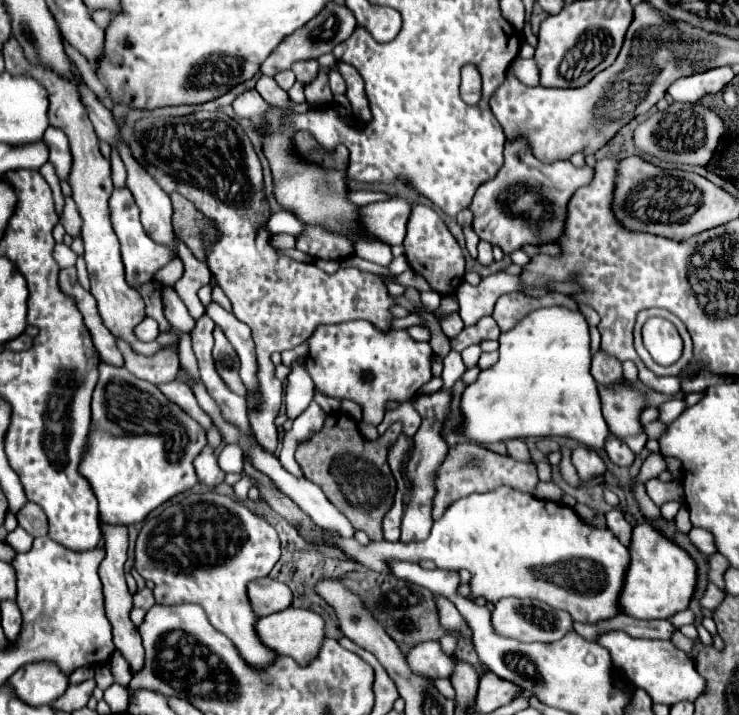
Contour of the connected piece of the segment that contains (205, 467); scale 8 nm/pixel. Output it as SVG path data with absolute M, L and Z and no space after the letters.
M212 446L202 448L202 452L194 460L194 468L196 468L196 476L200 484L214 488L224 482L224 472L216 464L216 450Z

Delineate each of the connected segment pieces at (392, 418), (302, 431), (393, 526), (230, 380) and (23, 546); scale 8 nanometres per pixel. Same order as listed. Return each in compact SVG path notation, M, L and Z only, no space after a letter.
M408 400L408 402L402 402L396 410L386 412L382 424L378 426L378 433L380 435L384 434L394 422L402 422L402 424L404 424L402 432L404 432L406 436L414 436L414 434L416 434L416 430L420 428L420 416L418 416L418 412L412 408L410 400Z
M312 404L310 408L306 408L296 420L294 420L294 426L290 432L284 434L282 442L282 452L280 452L280 462L284 466L284 470L288 470L290 474L294 474L296 478L304 478L302 474L302 468L300 464L294 459L294 452L300 442L308 440L310 436L314 436L316 432L322 430L324 422L326 422L326 412L318 406L318 404Z
M394 506L386 518L384 518L384 540L390 540L390 542L398 542L400 540L400 508Z
M214 330L214 362L216 362L216 370L220 374L220 378L224 380L224 384L238 396L246 396L246 386L242 384L240 376L238 376L238 354L236 350L230 346L228 338L222 334L222 330Z
M20 526L6 536L6 542L8 542L16 552L26 552L26 550L30 550L30 548L32 548L32 540L34 540L34 538L32 538L24 528L20 528Z

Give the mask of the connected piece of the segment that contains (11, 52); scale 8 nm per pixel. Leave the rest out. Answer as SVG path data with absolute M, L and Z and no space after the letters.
M10 38L4 46L4 62L6 62L6 72L12 76L24 76L30 74L34 80L38 80L46 90L48 90L48 100L50 100L50 108L48 108L48 118L50 124L60 128L68 140L70 140L70 152L72 152L72 168L68 174L68 184L72 188L72 198L78 206L78 212L82 216L82 240L84 240L84 260L88 266L88 274L90 274L90 282L92 282L92 296L98 302L98 312L104 320L104 326L114 334L114 336L122 336L124 340L128 340L132 344L132 348L144 356L154 356L158 354L162 348L170 348L170 346L162 346L162 344L146 344L136 340L134 336L134 326L140 324L140 320L146 316L144 312L144 300L142 296L130 288L124 280L124 270L122 270L122 260L120 260L120 246L118 246L118 238L112 230L110 224L110 212L108 212L108 198L114 190L112 186L112 178L110 178L110 162L100 154L98 148L98 138L94 134L94 128L90 126L90 118L86 114L86 108L80 102L80 94L78 94L78 86L66 78L56 76L52 70L44 68L44 66L28 66L26 58L22 58L22 50L18 50L18 42L14 42L14 38Z

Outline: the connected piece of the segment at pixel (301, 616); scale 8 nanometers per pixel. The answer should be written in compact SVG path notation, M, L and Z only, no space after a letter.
M286 608L282 612L258 618L256 622L256 632L262 640L264 646L274 650L280 656L290 656L294 658L300 666L306 666L308 662L314 660L314 654L318 652L318 646L322 644L324 638L324 620L320 614L304 608Z

